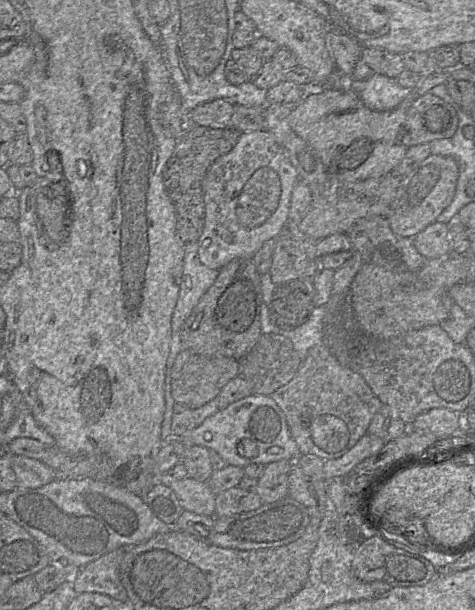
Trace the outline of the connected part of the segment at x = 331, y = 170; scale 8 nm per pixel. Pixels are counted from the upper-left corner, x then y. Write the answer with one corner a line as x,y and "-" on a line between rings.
437,70
410,89
395,109
383,112
366,107
349,88
326,88
292,106
288,123
292,131
315,150
330,176
350,182
379,178
398,166
407,151
407,147
400,142
400,134
410,105
419,96
437,85
446,84
448,80
450,76
447,71

